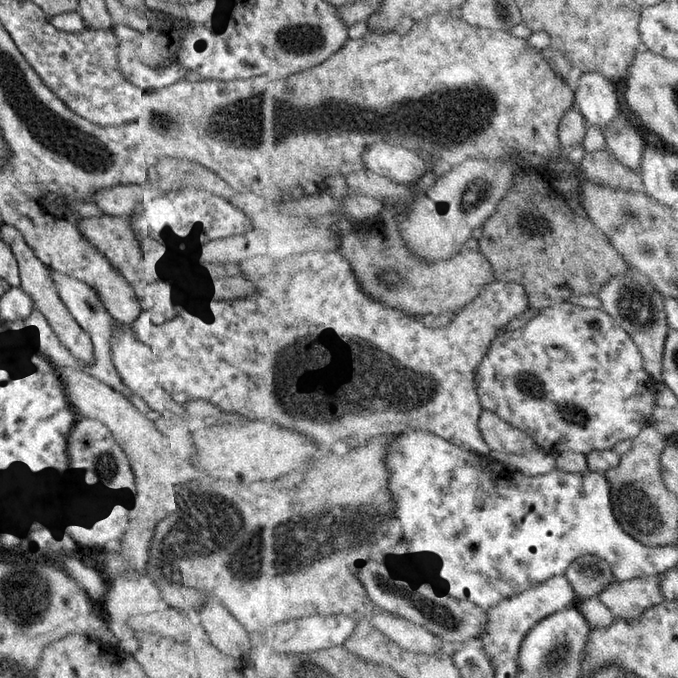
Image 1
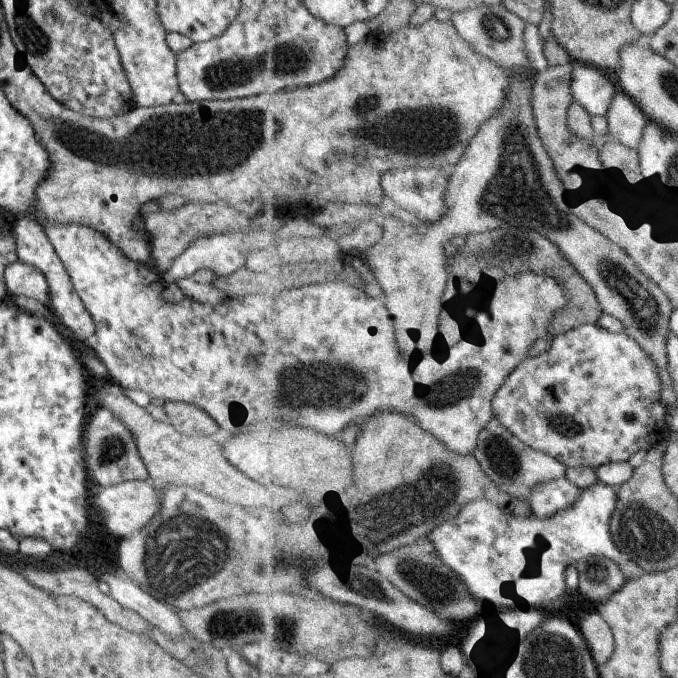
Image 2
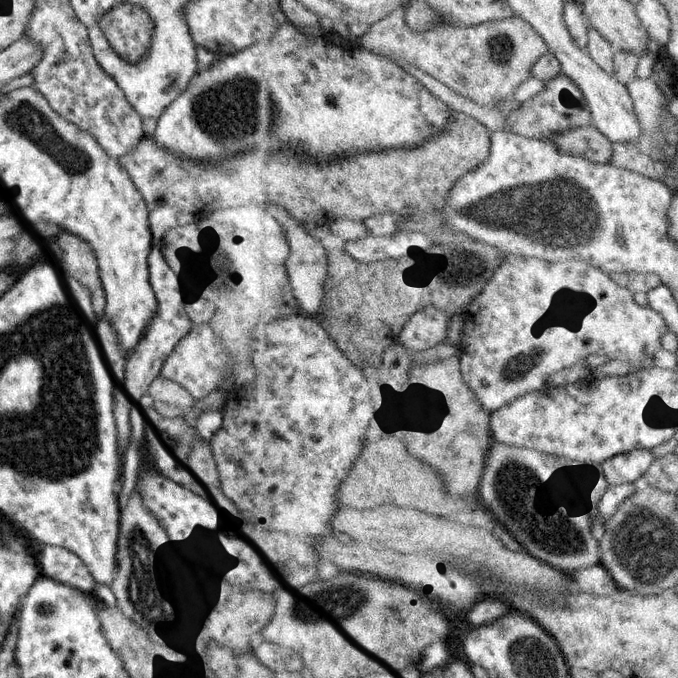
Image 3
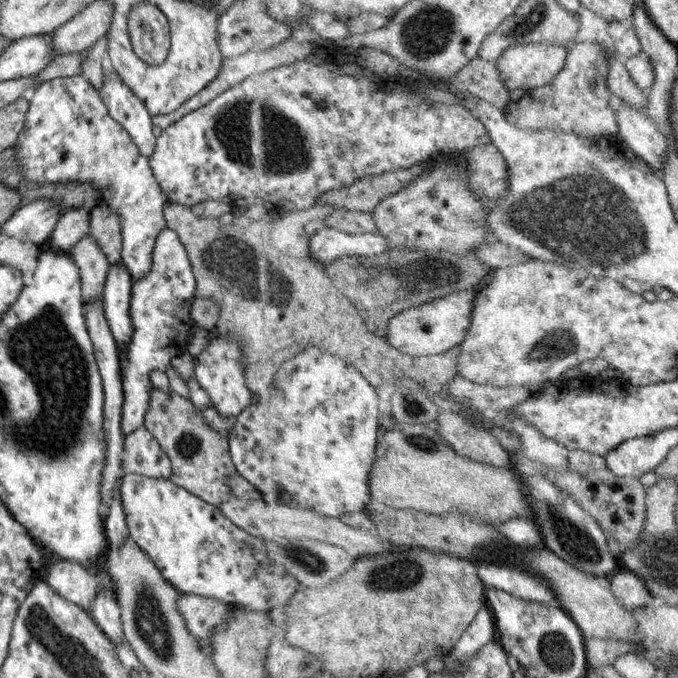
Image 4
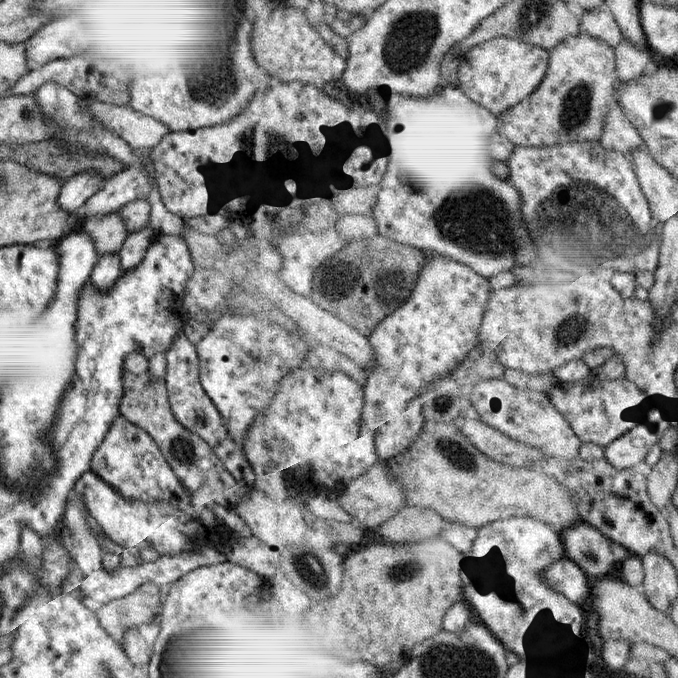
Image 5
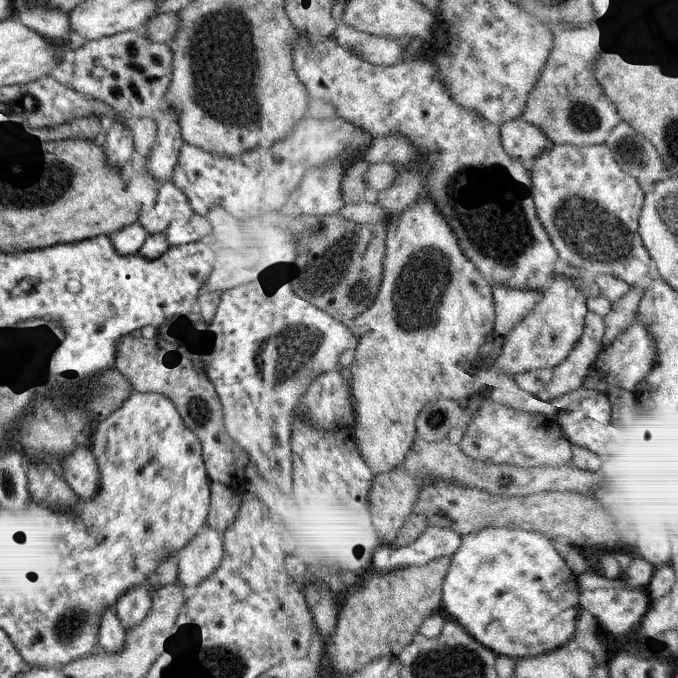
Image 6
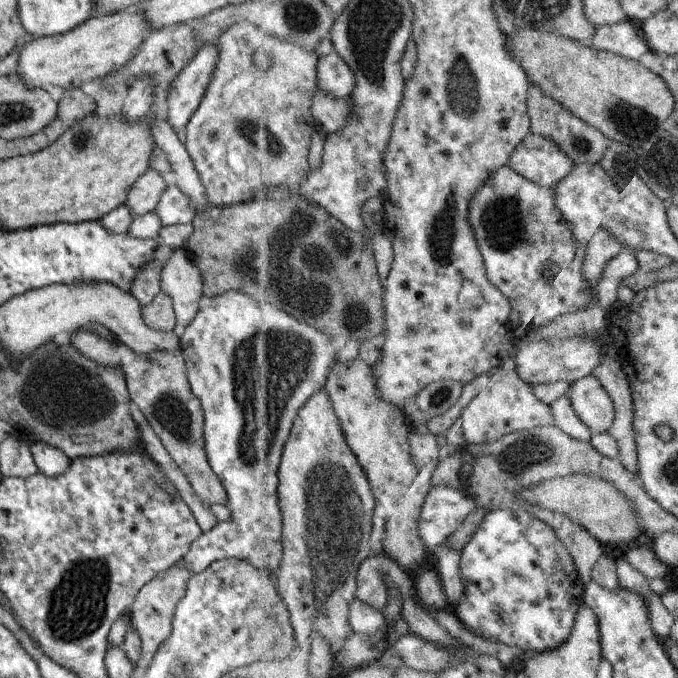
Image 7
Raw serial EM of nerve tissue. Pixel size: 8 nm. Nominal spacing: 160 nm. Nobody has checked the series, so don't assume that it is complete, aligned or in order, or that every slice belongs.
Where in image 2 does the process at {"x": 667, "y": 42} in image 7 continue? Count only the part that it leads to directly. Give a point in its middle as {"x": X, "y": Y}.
{"x": 650, "y": 15}

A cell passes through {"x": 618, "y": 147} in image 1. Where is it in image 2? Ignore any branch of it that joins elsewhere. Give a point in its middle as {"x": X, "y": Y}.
{"x": 626, "y": 121}

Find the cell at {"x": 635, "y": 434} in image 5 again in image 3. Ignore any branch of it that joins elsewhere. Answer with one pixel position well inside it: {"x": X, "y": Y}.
{"x": 626, "y": 468}

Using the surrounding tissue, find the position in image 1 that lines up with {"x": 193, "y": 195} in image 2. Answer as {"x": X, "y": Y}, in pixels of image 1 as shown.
{"x": 193, "y": 182}

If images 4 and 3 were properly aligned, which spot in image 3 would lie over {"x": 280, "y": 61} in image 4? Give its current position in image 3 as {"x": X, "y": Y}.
{"x": 288, "y": 59}

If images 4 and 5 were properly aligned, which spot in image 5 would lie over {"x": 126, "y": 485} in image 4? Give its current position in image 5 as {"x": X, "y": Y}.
{"x": 110, "y": 486}

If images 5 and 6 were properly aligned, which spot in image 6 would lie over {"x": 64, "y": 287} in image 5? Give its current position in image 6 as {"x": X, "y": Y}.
{"x": 99, "y": 289}

